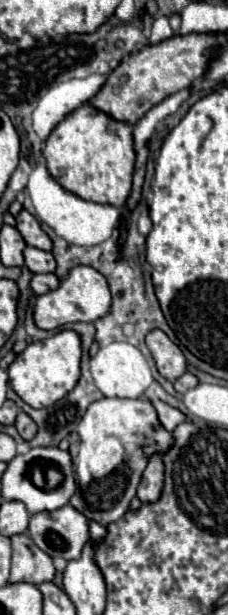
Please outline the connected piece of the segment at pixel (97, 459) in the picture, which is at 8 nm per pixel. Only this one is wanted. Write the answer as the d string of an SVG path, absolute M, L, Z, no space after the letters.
M102 398L92 402L70 438L70 454L78 478L78 490L70 498L70 504L102 526L120 520L128 512L130 500L136 496L150 456L166 454L172 444L172 432L160 424L150 400Z

